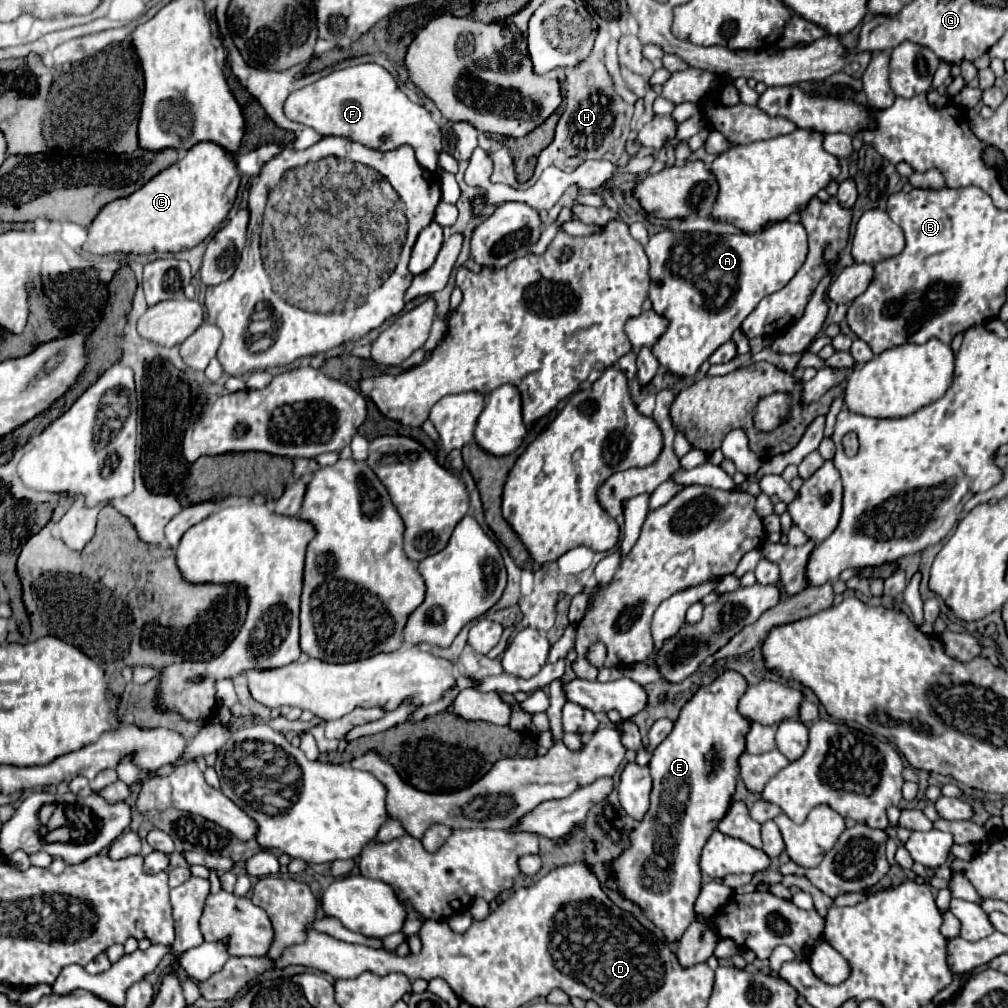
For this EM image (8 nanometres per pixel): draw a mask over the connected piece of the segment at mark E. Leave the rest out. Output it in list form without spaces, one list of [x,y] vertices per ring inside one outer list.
[[[726,671],[710,685],[700,687],[696,695],[682,707],[680,717],[674,723],[674,731],[654,749],[648,763],[650,775],[654,779],[654,787],[650,793],[650,809],[630,833],[630,851],[624,851],[614,861],[616,877],[610,881],[610,887],[618,887],[628,899],[640,905],[644,915],[664,931],[668,941],[680,939],[688,925],[696,919],[694,901],[702,885],[702,873],[698,867],[700,851],[720,823],[722,815],[726,815],[732,801],[732,793],[736,789],[738,755],[744,751],[744,735],[746,727],[750,725],[748,719],[738,715],[736,707],[746,687],[748,683],[740,673]]]

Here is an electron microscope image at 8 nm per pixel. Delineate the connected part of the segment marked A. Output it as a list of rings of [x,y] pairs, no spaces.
[[[780,221],[764,233],[752,235],[718,235],[706,231],[680,233],[680,231],[660,231],[650,237],[644,247],[650,259],[650,301],[658,315],[670,319],[670,327],[652,347],[654,355],[662,365],[668,365],[674,375],[694,375],[700,365],[726,343],[750,311],[770,293],[780,291],[804,265],[808,255],[806,229],[800,223]]]

